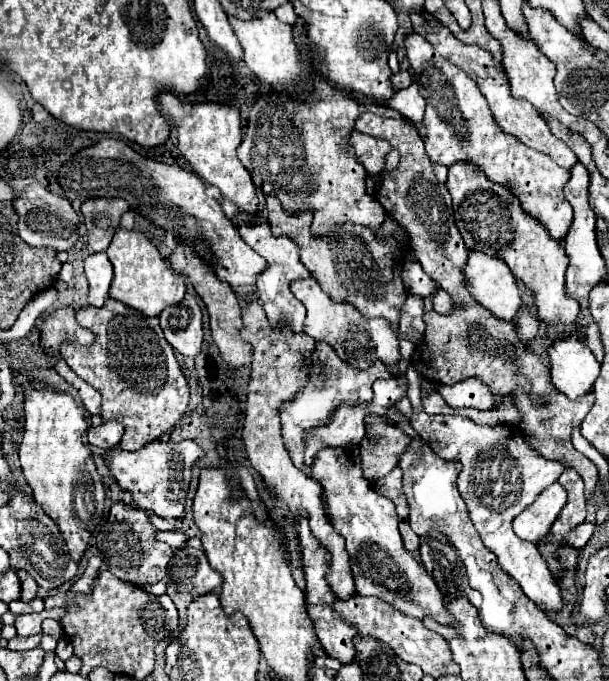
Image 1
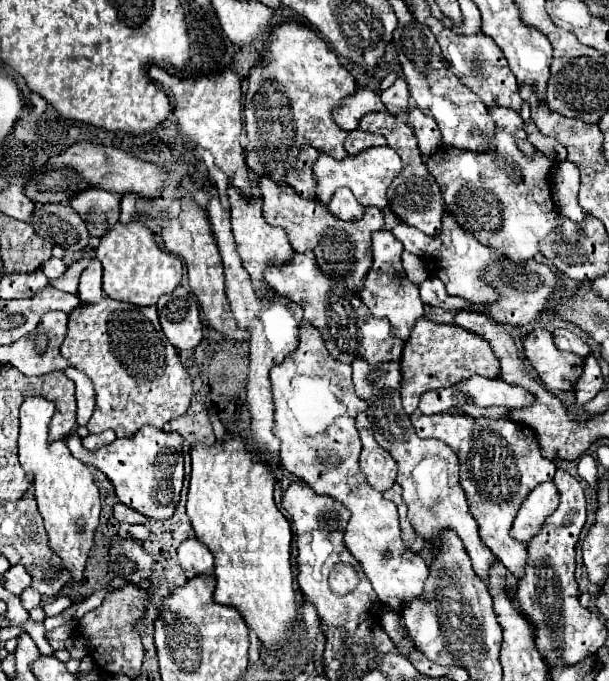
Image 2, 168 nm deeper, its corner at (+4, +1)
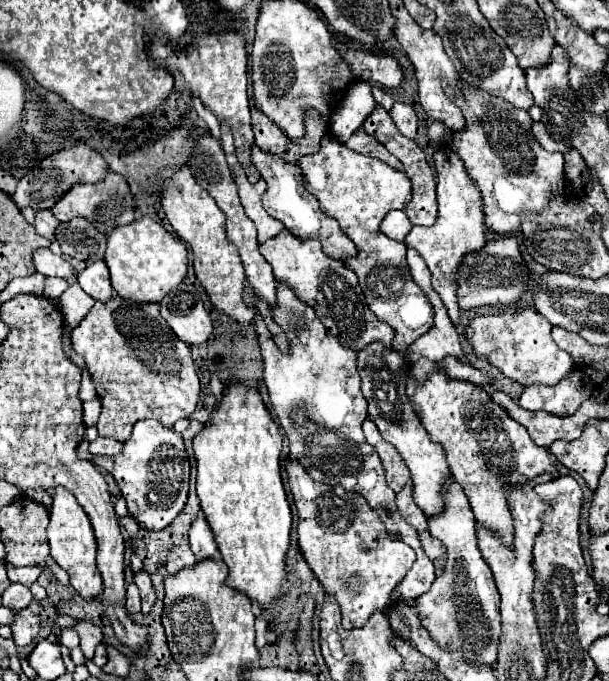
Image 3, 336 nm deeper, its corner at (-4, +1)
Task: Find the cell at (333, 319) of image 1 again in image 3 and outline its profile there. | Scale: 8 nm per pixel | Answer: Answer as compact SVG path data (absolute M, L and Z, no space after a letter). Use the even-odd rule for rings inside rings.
M287 230L279 234L279 238L273 238L265 244L259 244L261 254L271 264L275 280L287 284L295 296L309 306L313 306L317 318L325 324L327 334L335 336L341 346L351 348L355 352L363 350L369 342L383 342L387 350L393 350L393 328L381 322L365 302L365 296L361 292L361 286L357 282L355 272L345 266L343 262L337 262L323 254L321 244L317 240L301 242Z

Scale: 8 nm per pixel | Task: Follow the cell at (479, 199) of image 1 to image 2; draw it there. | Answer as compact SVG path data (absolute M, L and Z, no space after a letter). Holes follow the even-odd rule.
M489 108L495 116L495 140L489 140L489 150L471 152L455 148L439 148L429 156L427 170L437 180L447 210L455 220L471 230L475 238L511 258L525 262L529 258L543 260L539 240L557 226L555 204L551 200L549 172L553 162L541 152L527 158L517 146L517 132L523 128L521 116L511 108ZM495 142L495 146L493 146Z

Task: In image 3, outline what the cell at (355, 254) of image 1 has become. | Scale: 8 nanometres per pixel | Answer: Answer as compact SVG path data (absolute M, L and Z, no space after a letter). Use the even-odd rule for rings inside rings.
M257 146L251 148L251 160L253 160L255 168L259 170L261 178L267 182L267 192L263 194L263 208L267 210L269 216L281 220L285 224L285 228L299 240L311 240L311 238L319 240L323 244L323 252L335 260L345 262L347 258L353 258L359 252L357 246L353 244L353 240L339 228L335 218L325 216L321 212L317 198L313 194L309 194L309 190L305 188L305 180L303 180L299 166L287 164L273 154L265 154Z

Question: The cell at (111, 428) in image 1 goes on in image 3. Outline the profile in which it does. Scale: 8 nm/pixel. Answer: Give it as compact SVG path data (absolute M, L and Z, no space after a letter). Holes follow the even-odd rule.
M99 436L97 440L93 440L93 442L91 442L89 452L91 452L91 454L95 454L95 456L105 456L105 454L115 456L117 452L121 452L121 448L123 448L123 444L121 444L121 442L113 440L113 438L103 438L103 436Z

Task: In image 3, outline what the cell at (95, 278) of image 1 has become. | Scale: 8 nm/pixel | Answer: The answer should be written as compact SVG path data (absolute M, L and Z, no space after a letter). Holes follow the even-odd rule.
M97 260L97 262L89 264L85 270L81 270L79 272L79 284L95 300L107 302L113 298L113 288L109 282L109 270L107 270L107 264L103 260Z

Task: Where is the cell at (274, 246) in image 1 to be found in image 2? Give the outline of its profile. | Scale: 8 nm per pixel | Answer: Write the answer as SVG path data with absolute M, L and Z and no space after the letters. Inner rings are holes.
M229 186L227 190L229 194L229 202L231 202L231 224L233 224L233 234L235 234L235 242L237 242L237 252L241 256L243 268L249 272L253 286L257 292L261 292L263 296L267 296L265 290L261 290L263 284L263 270L269 262L281 264L287 262L293 256L293 248L287 240L287 234L283 228L275 228L269 226L261 214L261 198L245 198L241 196L239 190L233 190L233 186Z

